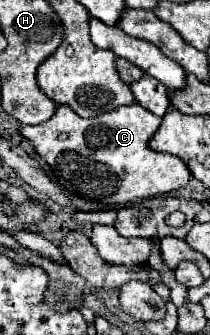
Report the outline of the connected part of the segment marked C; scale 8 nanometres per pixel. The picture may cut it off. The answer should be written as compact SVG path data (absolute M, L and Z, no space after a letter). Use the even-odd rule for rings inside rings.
M138 103L90 119L78 117L66 105L58 105L52 119L40 125L18 125L18 133L26 137L40 159L48 163L56 179L54 183L68 191L66 197L72 201L72 207L78 211L90 211L94 203L100 207L126 205L138 199L178 191L188 183L192 175L178 157L148 147L160 121L160 117Z

